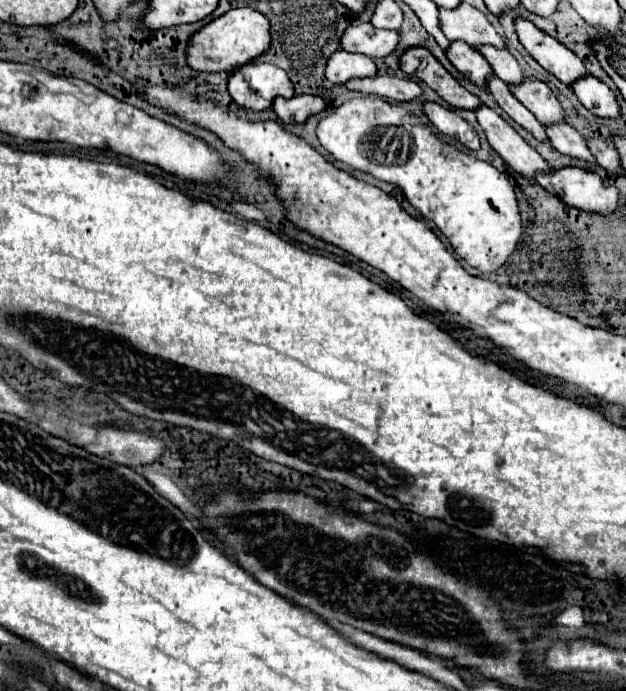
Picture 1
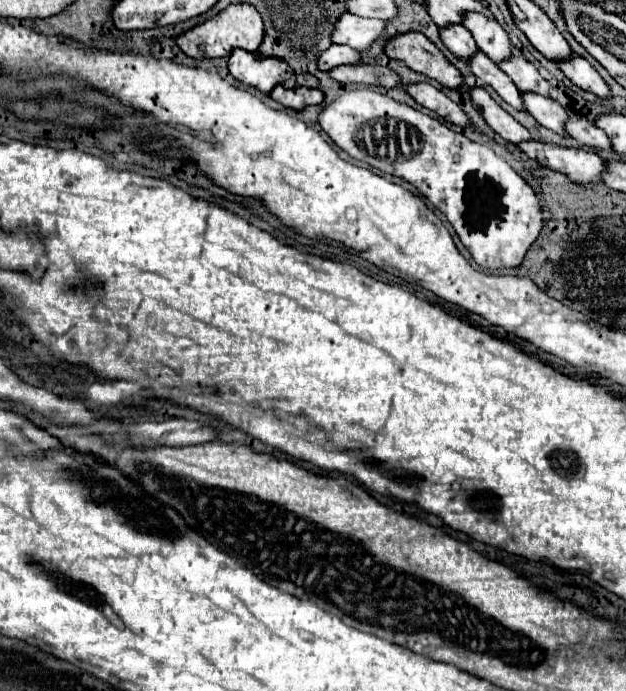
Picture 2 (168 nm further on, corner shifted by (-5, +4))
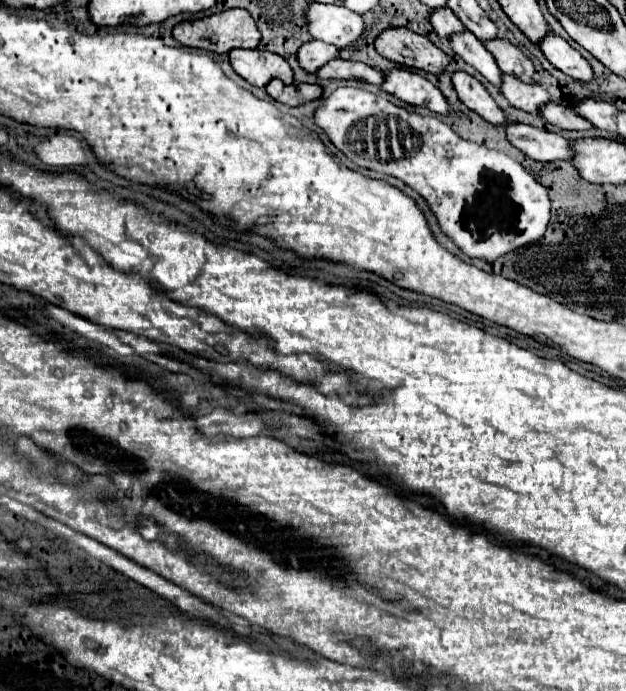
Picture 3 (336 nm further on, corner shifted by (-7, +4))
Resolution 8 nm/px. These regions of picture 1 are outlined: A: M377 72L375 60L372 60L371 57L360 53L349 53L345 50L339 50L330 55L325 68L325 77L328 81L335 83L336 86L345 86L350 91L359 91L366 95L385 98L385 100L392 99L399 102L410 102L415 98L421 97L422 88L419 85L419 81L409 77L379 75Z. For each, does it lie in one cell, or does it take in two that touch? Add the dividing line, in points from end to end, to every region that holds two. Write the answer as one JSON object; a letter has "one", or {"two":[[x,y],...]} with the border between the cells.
{"A":{"two":[[376,74],[373,76],[354,77],[348,79],[343,85]]}}

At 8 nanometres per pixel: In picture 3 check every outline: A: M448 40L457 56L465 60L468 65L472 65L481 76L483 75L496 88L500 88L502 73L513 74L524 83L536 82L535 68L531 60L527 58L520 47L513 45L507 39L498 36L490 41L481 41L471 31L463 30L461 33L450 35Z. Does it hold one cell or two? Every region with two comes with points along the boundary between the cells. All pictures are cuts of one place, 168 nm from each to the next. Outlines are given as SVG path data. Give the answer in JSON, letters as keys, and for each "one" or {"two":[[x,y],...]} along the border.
{"A":{"two":[[482,41],[483,46],[493,57],[497,67],[502,72]]}}

